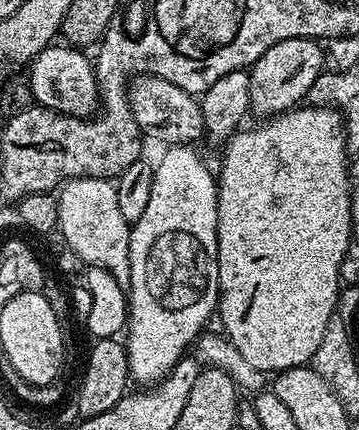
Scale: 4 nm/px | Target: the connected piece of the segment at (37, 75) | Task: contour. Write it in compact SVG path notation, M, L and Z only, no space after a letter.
M58 42L49 48L45 48L36 59L30 61L30 92L34 95L33 103L39 108L50 108L54 112L62 112L65 116L81 116L90 118L99 111L100 97L98 94L98 76L94 73L95 61L85 56L85 51L74 46L67 46Z

